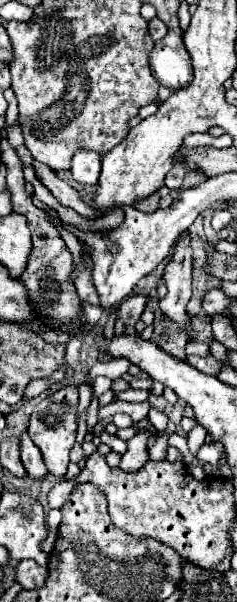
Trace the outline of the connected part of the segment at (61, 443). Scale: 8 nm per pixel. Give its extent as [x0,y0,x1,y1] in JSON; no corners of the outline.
[29,386,79,476]

